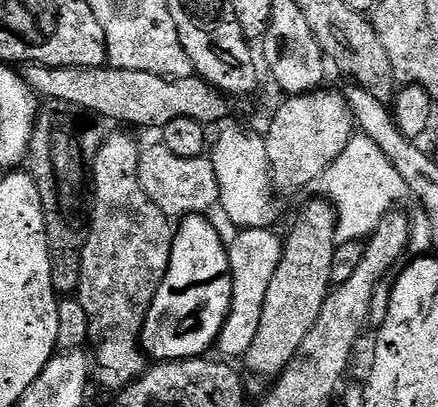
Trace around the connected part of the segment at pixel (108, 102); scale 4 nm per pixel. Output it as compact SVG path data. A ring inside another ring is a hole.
M28 64L23 67L22 77L33 94L41 99L81 106L93 116L109 118L112 122L125 122L128 126L162 128L170 124L170 120L185 118L198 120L205 128L212 128L215 122L227 116L230 103L229 95L199 76L163 78L150 72L123 70L107 64L90 68Z

